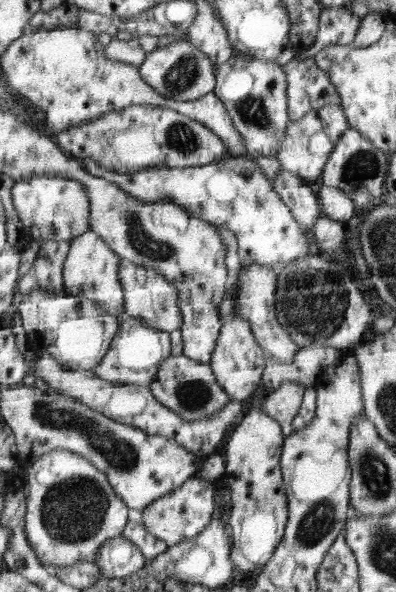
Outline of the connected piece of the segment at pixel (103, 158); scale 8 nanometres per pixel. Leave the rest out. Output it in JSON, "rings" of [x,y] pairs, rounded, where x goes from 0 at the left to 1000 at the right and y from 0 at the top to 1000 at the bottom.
{"rings":[[[336,177],[290,184],[245,204],[220,204],[210,213],[159,220],[141,228],[154,250],[184,267],[215,267],[255,274],[275,287],[306,294],[336,294],[376,284],[472,284],[518,280],[563,269],[573,247],[558,230],[540,226],[497,201],[452,193],[437,182]]]}

